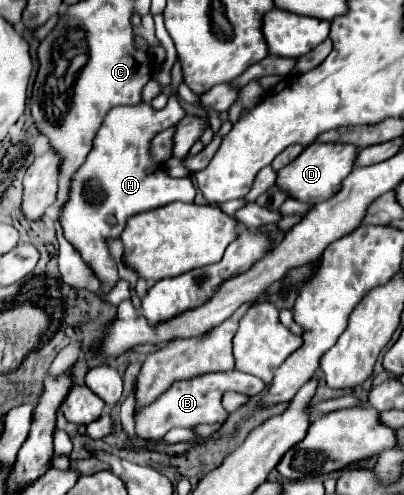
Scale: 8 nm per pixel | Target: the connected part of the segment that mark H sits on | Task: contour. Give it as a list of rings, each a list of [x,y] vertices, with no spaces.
[[[177,60],[171,68],[173,94],[169,96],[169,104],[163,110],[155,110],[145,102],[137,106],[115,106],[105,116],[95,136],[91,154],[73,176],[69,202],[63,206],[59,220],[67,240],[79,248],[83,260],[95,270],[103,292],[109,292],[121,280],[115,268],[115,260],[109,256],[105,238],[119,238],[127,218],[133,214],[155,210],[177,200],[193,202],[195,198],[197,190],[189,178],[171,178],[149,158],[149,142],[153,136],[175,126],[185,116],[185,110],[177,100],[177,88],[181,82],[183,74],[180,61]]]

